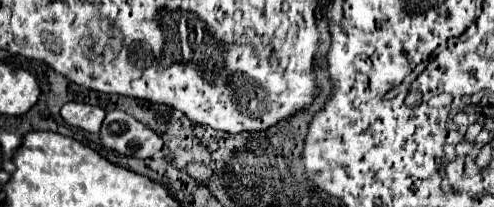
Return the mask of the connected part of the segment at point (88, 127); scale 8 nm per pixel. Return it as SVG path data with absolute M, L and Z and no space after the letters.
M69 102L61 108L61 118L75 128L85 132L99 132L101 122L105 118L105 110L101 106L91 106L83 102Z

